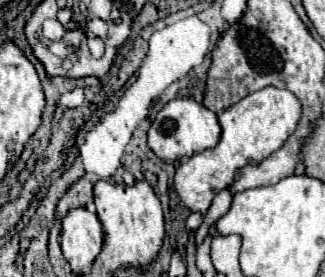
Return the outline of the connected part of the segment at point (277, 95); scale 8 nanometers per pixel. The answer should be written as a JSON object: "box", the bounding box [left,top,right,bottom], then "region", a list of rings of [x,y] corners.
{"box":[174,87,300,213],"region":[[[264,87],[256,93],[250,93],[236,105],[228,107],[220,115],[220,141],[216,147],[206,149],[204,153],[196,153],[184,161],[180,161],[174,175],[174,189],[182,203],[190,211],[206,213],[214,195],[226,189],[234,181],[234,173],[244,167],[250,159],[262,161],[274,151],[282,147],[288,135],[296,129],[300,119],[300,103],[288,89]]]}

